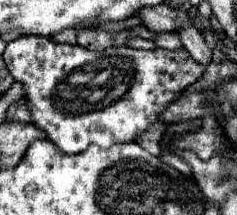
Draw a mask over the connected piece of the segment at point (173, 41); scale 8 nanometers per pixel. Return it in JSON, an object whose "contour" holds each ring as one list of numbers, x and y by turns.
{"contour":[[161,32,161,34,157,34,155,42,157,42,159,48,167,48,167,50,179,50,179,48,183,48,179,34,171,34,171,32]]}

